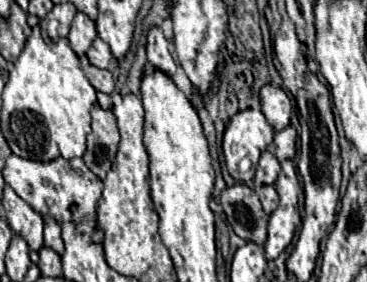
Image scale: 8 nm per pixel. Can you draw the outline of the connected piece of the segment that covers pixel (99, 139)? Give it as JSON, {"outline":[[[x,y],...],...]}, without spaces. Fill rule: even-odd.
{"outline":[[[97,102],[93,104],[91,118],[93,118],[91,122],[93,130],[87,136],[87,150],[83,154],[83,160],[93,174],[105,180],[105,174],[111,168],[117,154],[117,146],[119,146],[117,120],[111,110],[101,108]]]}

